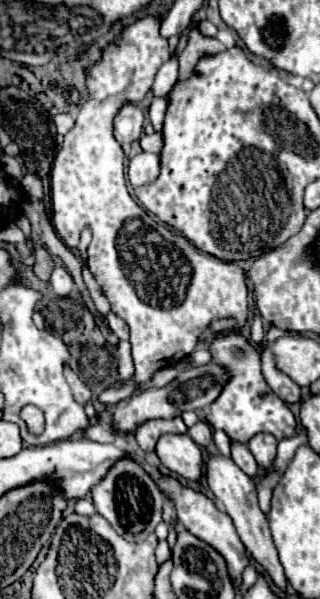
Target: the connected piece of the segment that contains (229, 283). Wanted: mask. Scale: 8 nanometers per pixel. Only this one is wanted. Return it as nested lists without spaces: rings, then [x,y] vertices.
[[[146,16],[126,26],[102,52],[102,58],[86,70],[88,100],[80,106],[76,126],[64,136],[62,148],[54,160],[50,172],[52,184],[52,224],[66,246],[76,248],[78,236],[84,226],[92,228],[92,242],[88,246],[88,268],[100,284],[104,296],[112,304],[112,312],[124,318],[130,326],[130,344],[136,374],[134,380],[144,384],[160,368],[174,366],[182,358],[188,358],[198,344],[198,336],[210,326],[212,320],[234,318],[236,328],[246,326],[248,320],[248,288],[244,270],[234,262],[224,262],[210,256],[184,236],[174,234],[170,226],[164,226],[156,218],[148,216],[130,196],[124,180],[124,150],[112,134],[112,122],[126,102],[140,102],[152,88],[158,68],[170,58],[168,40],[160,36],[162,16]]]

